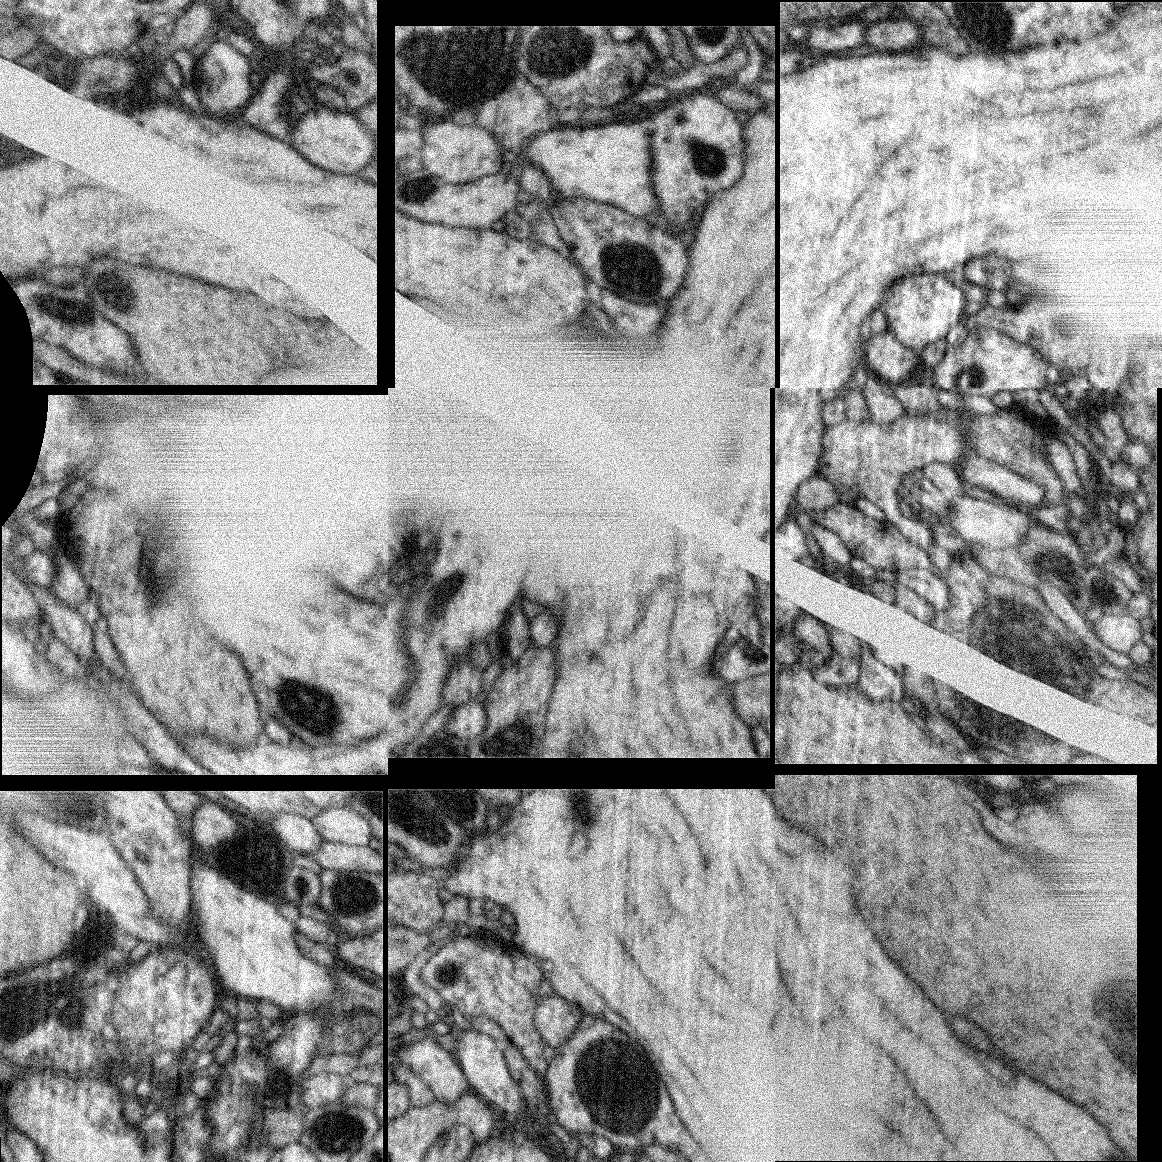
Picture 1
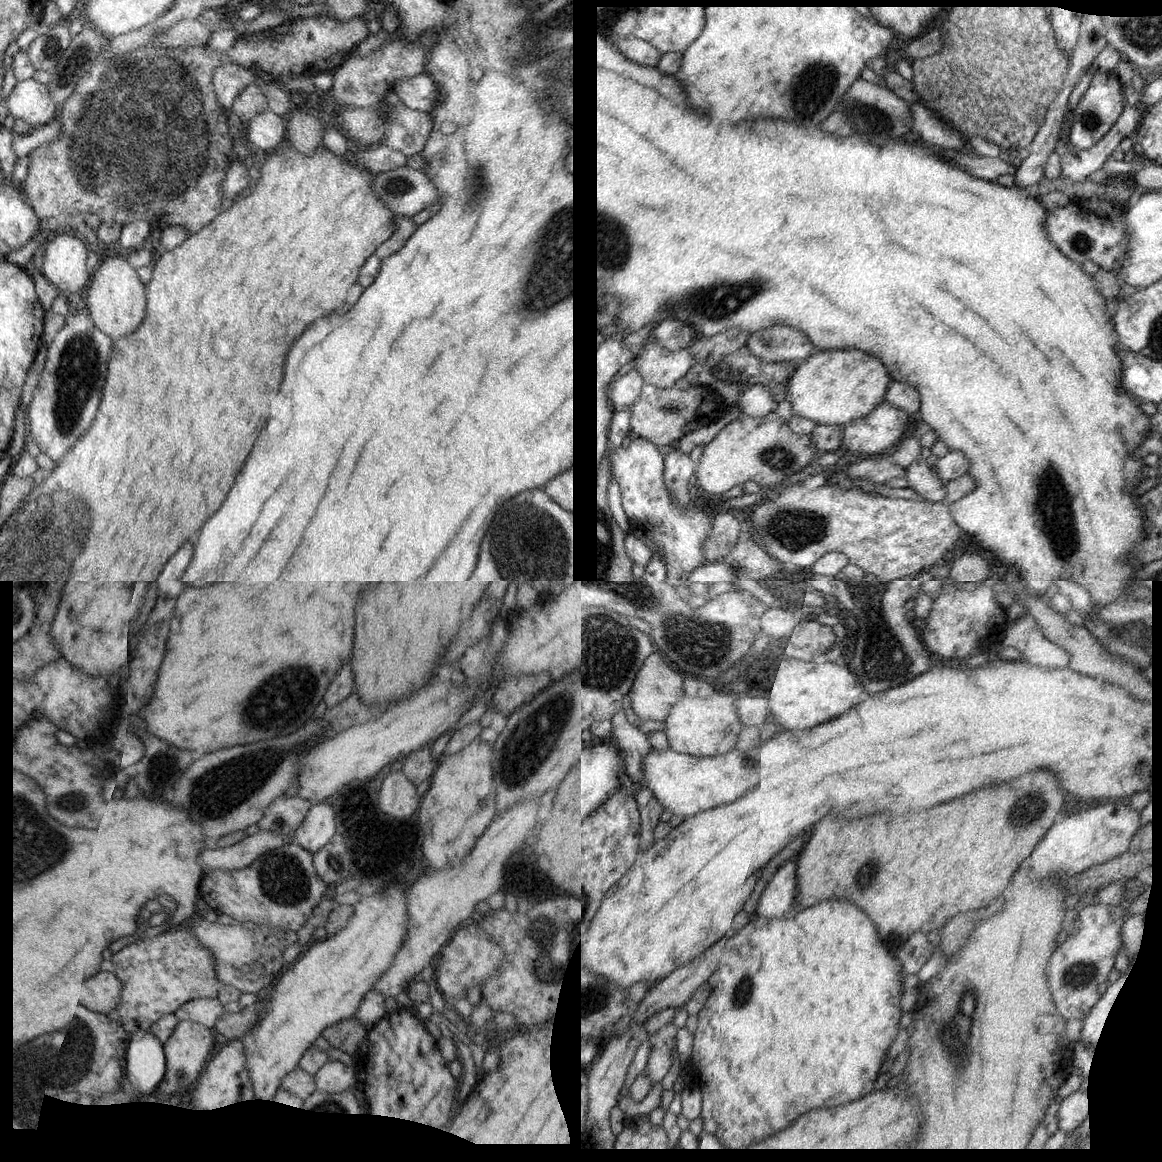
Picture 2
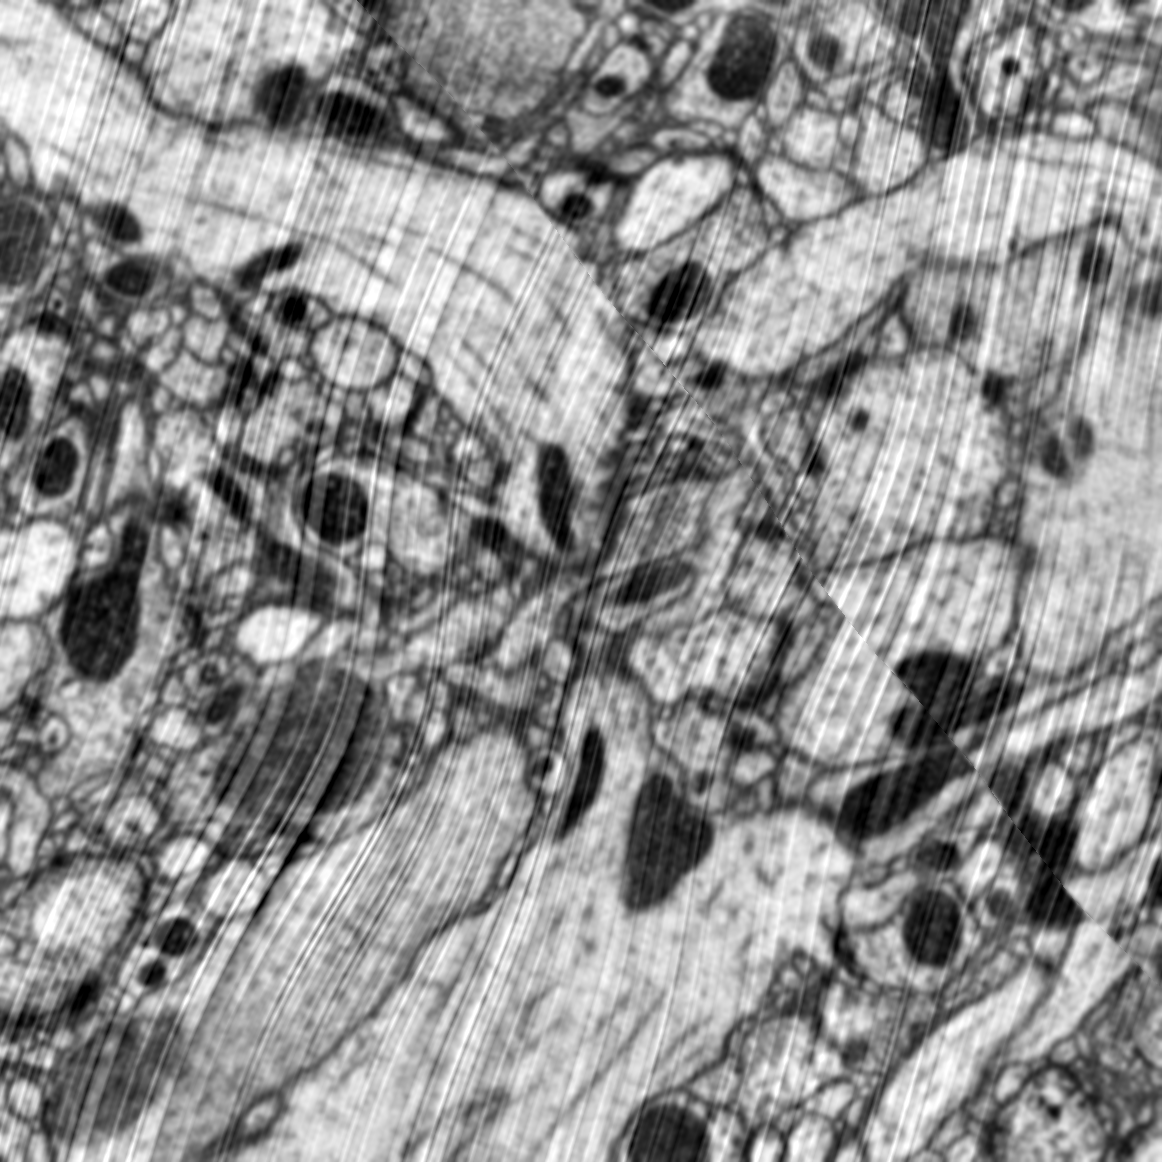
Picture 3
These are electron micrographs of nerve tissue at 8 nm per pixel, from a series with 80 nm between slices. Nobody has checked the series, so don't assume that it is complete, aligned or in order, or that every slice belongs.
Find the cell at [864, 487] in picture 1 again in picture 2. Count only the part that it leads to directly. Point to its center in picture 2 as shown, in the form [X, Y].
[895, 536]

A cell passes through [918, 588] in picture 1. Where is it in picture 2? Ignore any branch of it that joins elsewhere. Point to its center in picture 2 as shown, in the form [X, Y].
[231, 78]

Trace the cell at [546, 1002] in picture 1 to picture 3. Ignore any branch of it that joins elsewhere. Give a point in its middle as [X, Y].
[718, 1087]

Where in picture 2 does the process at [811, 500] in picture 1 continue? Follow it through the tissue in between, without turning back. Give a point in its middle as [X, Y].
[347, 2]

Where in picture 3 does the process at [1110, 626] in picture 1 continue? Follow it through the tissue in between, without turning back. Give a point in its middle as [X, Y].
[175, 728]

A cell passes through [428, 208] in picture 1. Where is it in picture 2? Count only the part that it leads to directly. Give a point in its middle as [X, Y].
[690, 785]

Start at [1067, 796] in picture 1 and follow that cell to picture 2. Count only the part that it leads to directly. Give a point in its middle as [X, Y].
[67, 267]

